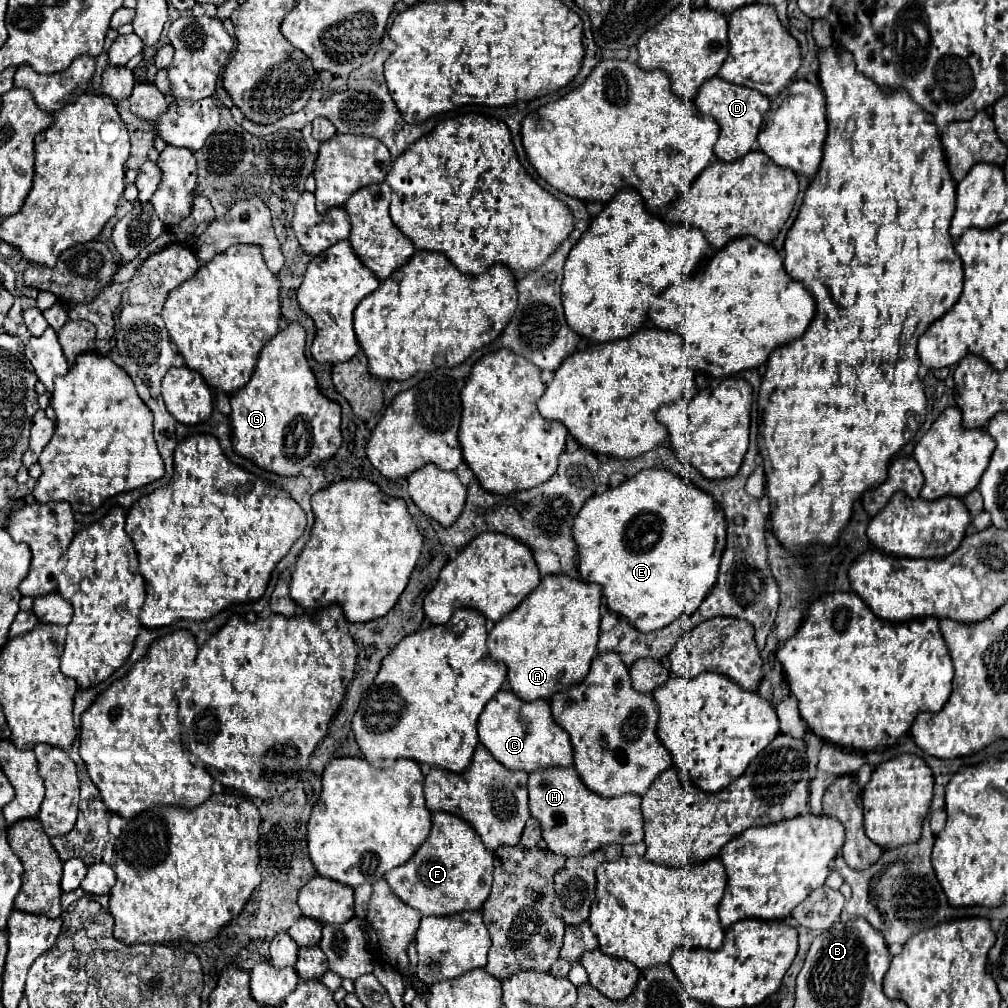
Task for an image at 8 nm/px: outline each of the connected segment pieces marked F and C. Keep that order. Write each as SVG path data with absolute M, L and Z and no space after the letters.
M433 812L433 828L429 832L429 838L417 848L417 852L403 866L389 870L385 874L385 880L389 882L395 896L399 896L411 908L417 908L423 916L443 916L465 910L479 910L491 890L493 852L483 848L479 834L465 820L459 820L457 816L451 816L447 812Z
M499 690L493 700L485 706L485 710L479 716L479 742L509 770L525 770L533 772L537 768L547 768L547 766L571 766L573 764L573 752L571 752L571 740L559 724L555 724L555 718L551 716L547 700L535 700L535 704L523 704L515 696L515 692L509 690Z

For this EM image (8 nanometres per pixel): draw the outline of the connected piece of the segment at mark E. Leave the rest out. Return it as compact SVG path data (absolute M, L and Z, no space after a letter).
M663 468L641 470L617 488L591 496L579 510L573 524L581 578L585 582L599 584L603 588L603 596L607 598L609 610L625 616L641 632L653 632L669 626L685 612L691 598L687 590L703 586L703 578L697 572L707 572L707 592L713 588L725 548L725 532L727 522L723 508L715 504L715 498Z

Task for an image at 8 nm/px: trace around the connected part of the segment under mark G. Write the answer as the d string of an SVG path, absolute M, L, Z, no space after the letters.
M291 322L285 330L273 336L257 360L251 380L231 394L231 428L235 452L253 460L257 466L283 476L297 476L305 466L317 466L329 460L341 448L341 406L321 394L317 378L305 356L307 330Z

